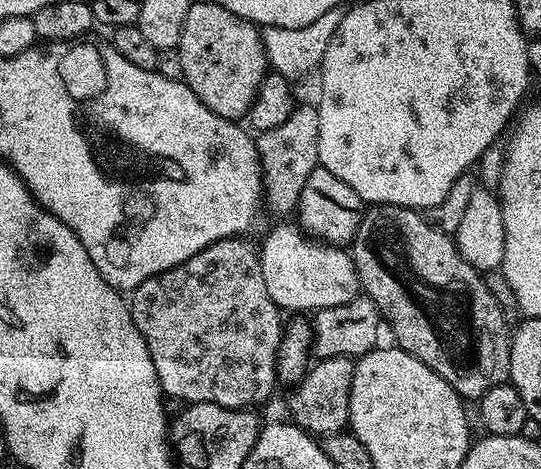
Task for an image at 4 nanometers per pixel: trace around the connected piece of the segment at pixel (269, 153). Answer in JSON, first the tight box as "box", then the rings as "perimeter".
{"box":[255,106,320,217],"perimeter":[[[297,106],[296,110],[286,117],[278,129],[261,131],[255,136],[258,157],[264,174],[263,202],[273,211],[276,217],[288,217],[300,206],[300,194],[306,185],[306,177],[314,173],[320,158],[318,157],[318,117],[319,110],[315,106]]]}

